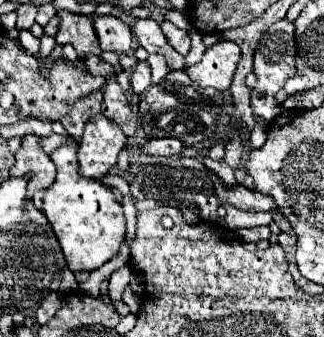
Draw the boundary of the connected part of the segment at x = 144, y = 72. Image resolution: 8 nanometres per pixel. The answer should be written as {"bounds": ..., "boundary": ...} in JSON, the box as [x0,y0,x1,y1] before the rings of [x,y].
{"bounds":[130,62,152,96],"boundary":[[[138,62],[138,64],[136,64],[136,68],[132,70],[130,84],[132,84],[132,92],[134,92],[136,96],[144,94],[144,92],[152,86],[152,80],[150,80],[150,66],[148,66],[148,62]]]}

